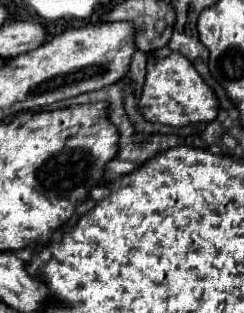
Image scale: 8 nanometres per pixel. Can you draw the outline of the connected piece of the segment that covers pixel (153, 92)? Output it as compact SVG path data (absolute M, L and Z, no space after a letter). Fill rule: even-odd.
M170 47L158 49L148 55L146 69L148 75L140 99L140 111L148 121L170 127L186 127L192 123L210 123L218 117L218 97L184 55L178 55Z

